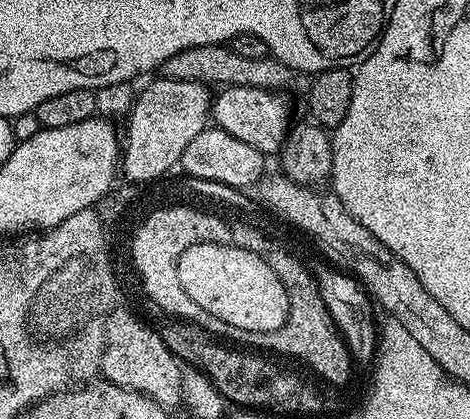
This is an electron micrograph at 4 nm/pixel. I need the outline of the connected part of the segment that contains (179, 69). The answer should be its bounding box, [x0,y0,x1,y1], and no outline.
[160,44,292,90]

